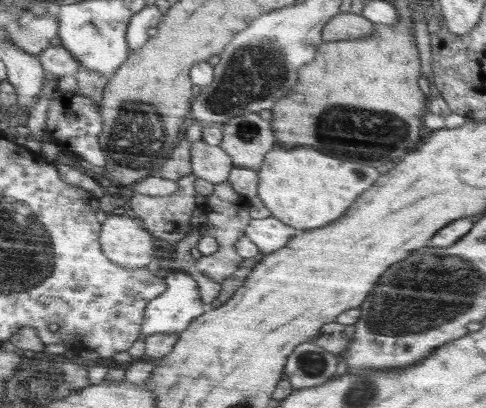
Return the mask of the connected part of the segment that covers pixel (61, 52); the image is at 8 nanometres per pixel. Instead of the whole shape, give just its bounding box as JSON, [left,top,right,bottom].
[38,46,80,83]

